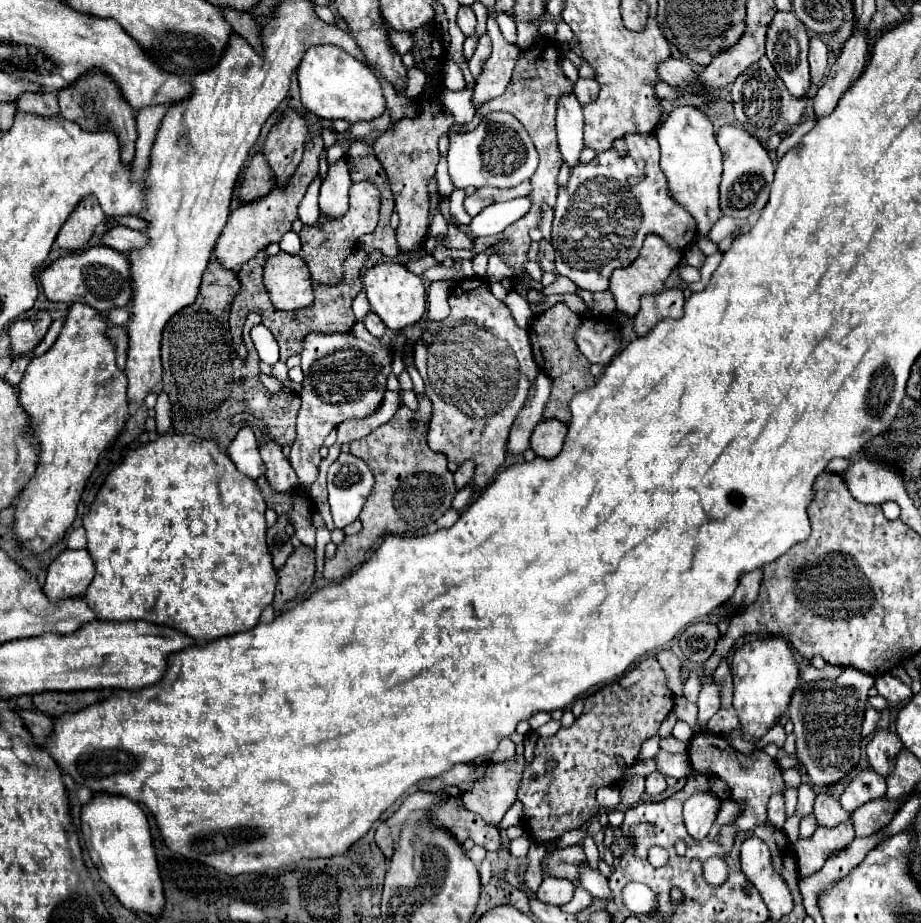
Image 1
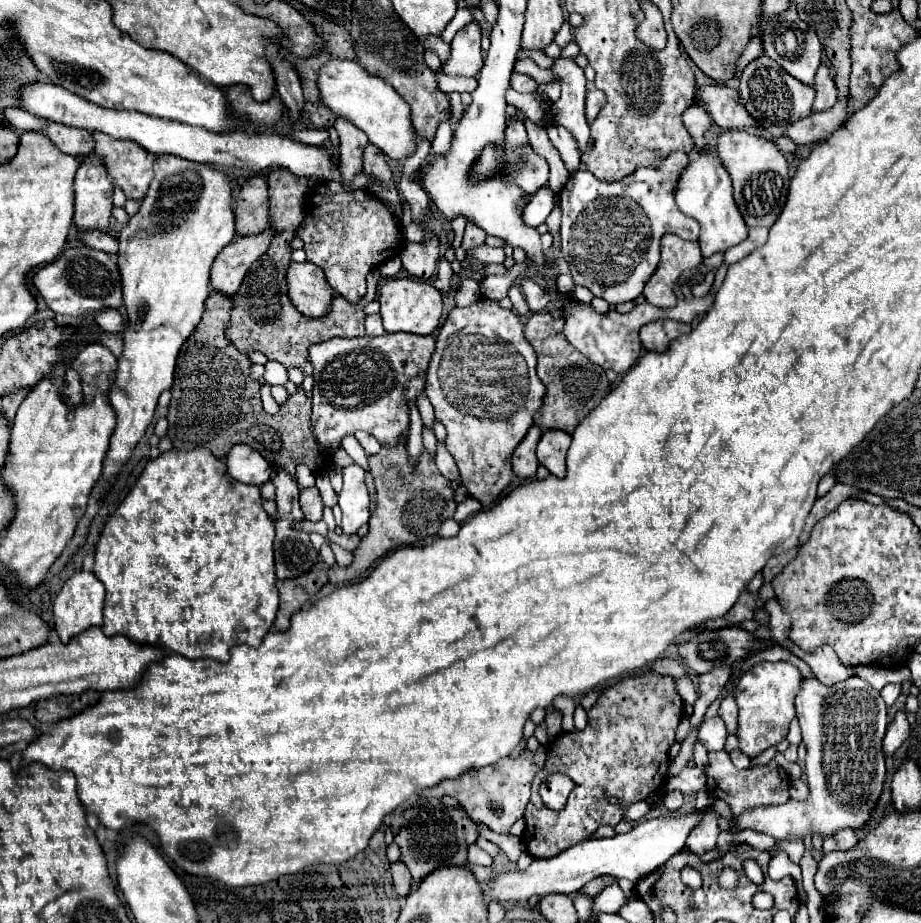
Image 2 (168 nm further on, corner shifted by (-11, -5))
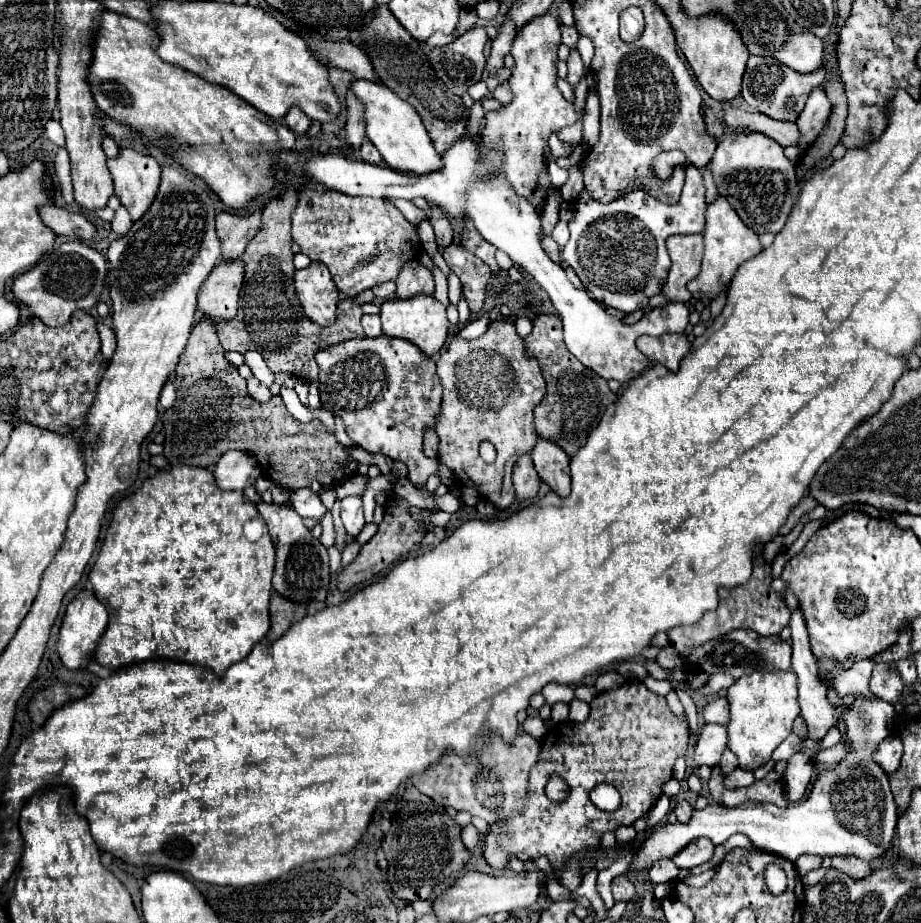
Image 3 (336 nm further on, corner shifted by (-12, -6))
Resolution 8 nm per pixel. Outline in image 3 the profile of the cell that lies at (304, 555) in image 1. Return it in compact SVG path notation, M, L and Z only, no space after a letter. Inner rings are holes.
M272 591L272 597L270 597L272 627L268 631L268 641L282 637L288 631L288 627L300 621L304 615L306 615L306 605L296 605L294 601L288 601L286 597L280 597L280 593Z

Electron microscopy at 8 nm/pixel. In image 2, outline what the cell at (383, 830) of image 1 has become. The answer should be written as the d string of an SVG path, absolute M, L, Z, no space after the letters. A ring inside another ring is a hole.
M395 862L391 864L391 874L393 874L393 886L399 898L405 898L407 892L411 890L411 874L407 872L407 866L403 866L403 862Z

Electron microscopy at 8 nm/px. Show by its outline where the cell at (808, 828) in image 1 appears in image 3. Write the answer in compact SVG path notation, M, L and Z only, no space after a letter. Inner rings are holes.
M802 855L802 857L798 857L796 859L796 869L800 871L800 873L806 873L806 871L812 871L812 869L818 869L820 867L820 863L822 863L822 859L820 857L812 857L812 855Z

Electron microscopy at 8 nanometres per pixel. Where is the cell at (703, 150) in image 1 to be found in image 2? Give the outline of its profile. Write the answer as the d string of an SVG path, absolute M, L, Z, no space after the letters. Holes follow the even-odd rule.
M709 150L693 158L689 166L685 168L685 172L681 174L679 188L675 192L679 210L683 210L687 216L695 218L701 224L699 244L701 244L703 258L709 258L717 252L725 252L731 246L741 244L749 234L749 228L743 224L743 218L739 216L739 210L735 208L735 200L731 192L731 178L727 176L727 170L719 164L717 158L719 156Z

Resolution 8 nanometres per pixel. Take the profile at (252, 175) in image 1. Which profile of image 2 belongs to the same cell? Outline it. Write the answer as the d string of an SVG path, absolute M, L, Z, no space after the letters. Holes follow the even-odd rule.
M263 176L247 180L235 200L235 232L237 236L261 234L267 224L267 182Z

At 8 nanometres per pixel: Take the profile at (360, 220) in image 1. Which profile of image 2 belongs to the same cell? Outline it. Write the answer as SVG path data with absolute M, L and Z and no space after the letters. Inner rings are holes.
M335 182L311 186L305 202L309 202L307 216L297 228L297 236L305 242L307 260L323 268L327 282L339 296L351 304L359 304L365 296L365 276L403 248L395 216L371 192L347 192Z

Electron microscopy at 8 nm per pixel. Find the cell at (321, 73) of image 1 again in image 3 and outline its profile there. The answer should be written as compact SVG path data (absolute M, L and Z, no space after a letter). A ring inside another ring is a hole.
M354 79L350 89L356 95L356 99L362 101L362 105L364 105L366 137L380 151L380 155L388 163L388 167L404 171L404 173L416 173L416 175L424 175L424 173L440 169L440 165L442 165L440 155L434 151L434 145L420 121L418 111L408 101L400 99L386 85L374 83L368 79Z

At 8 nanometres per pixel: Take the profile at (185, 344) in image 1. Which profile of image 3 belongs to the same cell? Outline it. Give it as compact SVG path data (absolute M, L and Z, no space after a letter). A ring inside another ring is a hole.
M200 313L200 321L194 325L188 345L180 357L180 363L176 365L174 387L178 399L162 415L166 435L164 455L168 457L170 465L200 465L212 469L222 453L230 449L242 449L246 453L254 453L262 467L262 473L286 491L310 487L314 479L320 481L322 487L334 487L342 479L356 473L358 463L346 453L346 447L326 431L326 427L320 421L296 421L288 410L281 411L282 398L279 395L273 396L267 404L260 403L248 395L247 381L239 375L236 365L226 361L222 345L216 337L216 325L212 319L204 317L204 313Z

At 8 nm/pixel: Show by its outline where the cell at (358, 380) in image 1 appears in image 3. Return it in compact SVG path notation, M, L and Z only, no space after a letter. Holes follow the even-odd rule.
M374 337L374 339L348 339L338 345L330 345L316 353L316 363L320 367L318 391L322 409L340 417L346 425L348 437L370 453L382 453L394 461L408 465L410 481L414 485L426 483L428 475L438 473L436 459L430 459L422 451L422 435L426 427L434 427L434 417L440 411L442 385L436 375L436 363L432 357L424 357L416 345L410 341L400 341L394 337Z

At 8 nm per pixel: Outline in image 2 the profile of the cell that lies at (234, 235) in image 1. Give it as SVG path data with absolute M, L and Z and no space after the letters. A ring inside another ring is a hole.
M271 230L261 232L259 236L235 238L227 248L223 248L211 268L211 288L223 296L233 298L241 286L249 266L263 256L267 244L271 242Z

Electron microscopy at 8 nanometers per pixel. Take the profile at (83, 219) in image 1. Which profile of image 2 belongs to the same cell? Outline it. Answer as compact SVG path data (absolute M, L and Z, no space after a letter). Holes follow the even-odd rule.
M85 156L75 174L75 218L79 230L105 230L111 218L113 182L97 156Z

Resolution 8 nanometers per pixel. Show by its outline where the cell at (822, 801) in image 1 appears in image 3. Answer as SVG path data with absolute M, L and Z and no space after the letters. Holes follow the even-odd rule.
M834 855L834 857L830 857L830 859L832 859L832 867L834 867L834 869L844 871L844 873L852 875L854 879L866 877L866 875L872 871L872 867L870 867L868 861L860 861L860 859L854 857L854 855L848 855L848 857L838 857L838 855Z

